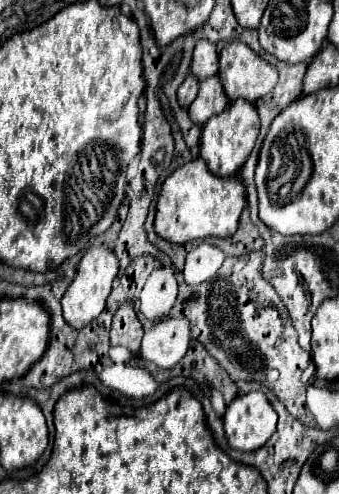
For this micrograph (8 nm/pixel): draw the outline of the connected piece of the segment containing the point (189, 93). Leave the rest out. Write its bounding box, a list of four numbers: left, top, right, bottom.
[177,75,199,109]

